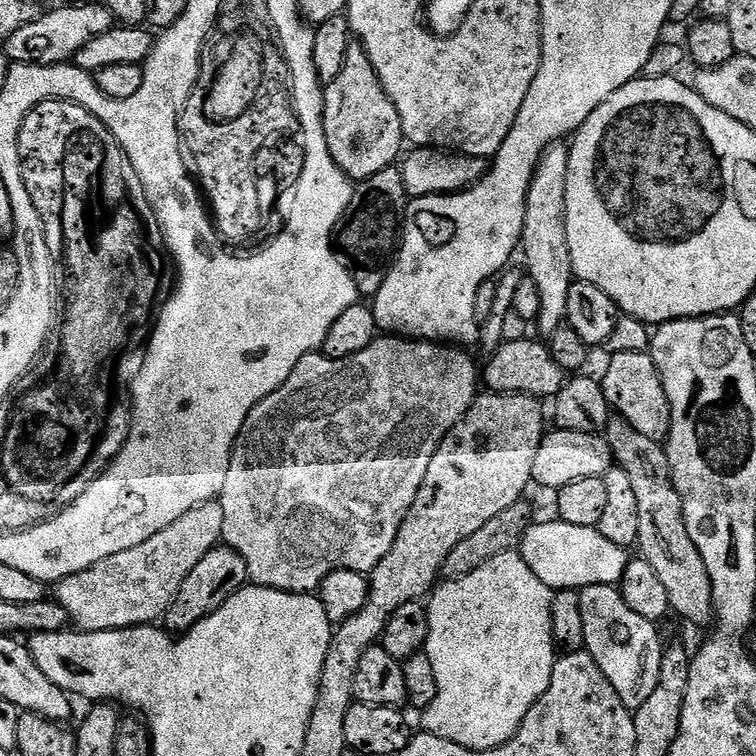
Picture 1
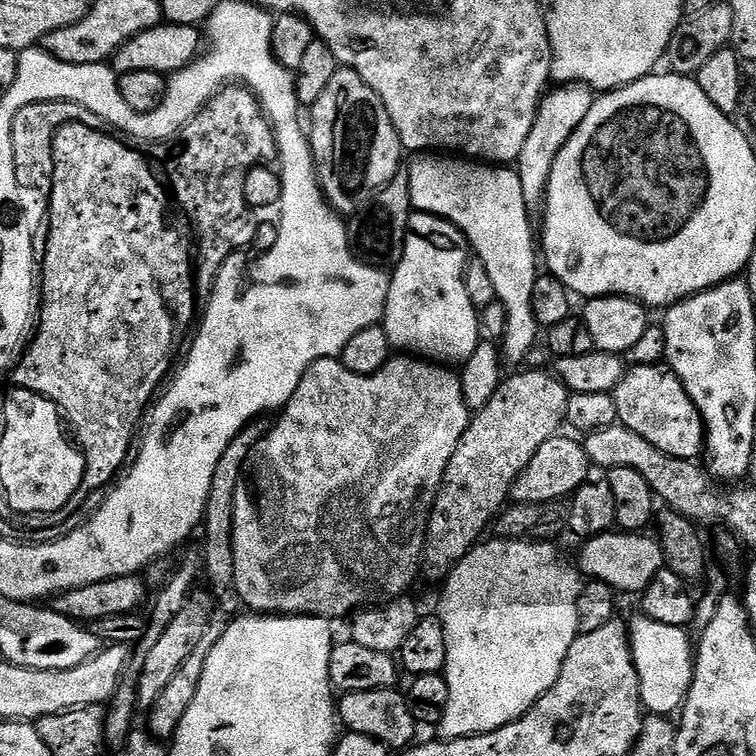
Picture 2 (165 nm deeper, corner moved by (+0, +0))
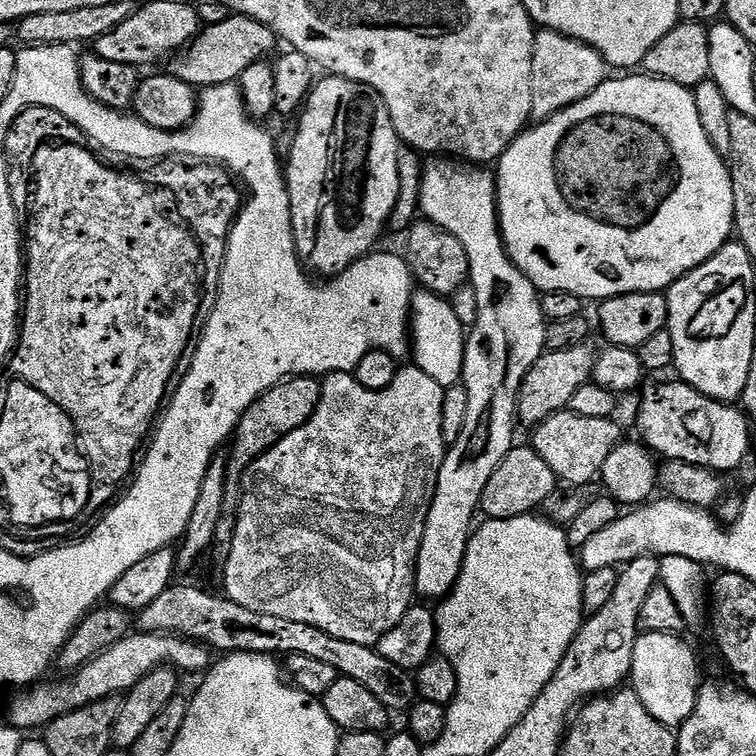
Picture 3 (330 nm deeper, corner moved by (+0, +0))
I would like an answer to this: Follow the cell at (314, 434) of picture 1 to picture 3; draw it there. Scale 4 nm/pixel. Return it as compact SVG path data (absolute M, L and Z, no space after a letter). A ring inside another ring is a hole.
M415 366L401 367L394 382L386 390L366 390L350 372L329 372L320 385L322 398L318 410L298 430L286 434L268 452L260 455L246 470L240 484L240 513L234 530L234 546L224 567L224 588L229 600L246 606L246 610L258 610L258 614L274 614L274 618L290 618L290 622L306 622L306 626L318 626L342 642L358 642L369 646L379 645L380 639L413 607L412 596L416 590L416 559L422 546L422 534L426 530L426 518L438 490L438 474L444 465L446 443L443 438L443 398L445 388L438 386L430 374L422 374Z

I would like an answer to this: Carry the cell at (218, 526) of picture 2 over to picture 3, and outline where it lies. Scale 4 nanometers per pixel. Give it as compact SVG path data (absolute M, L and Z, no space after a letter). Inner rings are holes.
M293 376L281 384L276 384L266 394L257 398L242 414L238 422L234 437L230 442L232 452L228 457L228 470L226 472L226 502L222 502L222 518L218 518L214 556L224 562L228 559L230 550L234 546L234 530L236 519L240 513L240 484L244 475L257 458L264 452L270 451L286 434L298 430L318 410L318 402L322 398L321 381L315 376Z

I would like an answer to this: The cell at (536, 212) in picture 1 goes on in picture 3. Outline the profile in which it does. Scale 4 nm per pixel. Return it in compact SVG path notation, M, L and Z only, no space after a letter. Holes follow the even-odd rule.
M540 30L534 48L534 106L532 120L549 120L574 102L586 98L606 79L604 57L589 44L578 42L560 32Z

